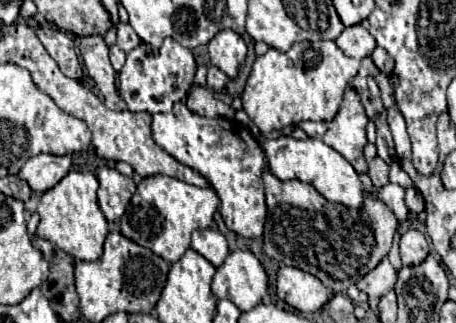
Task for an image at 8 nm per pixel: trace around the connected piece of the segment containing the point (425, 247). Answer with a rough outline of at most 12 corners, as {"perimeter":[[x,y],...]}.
{"perimeter":[[417,228],[401,234],[403,264],[415,266],[429,254],[429,244]]}

